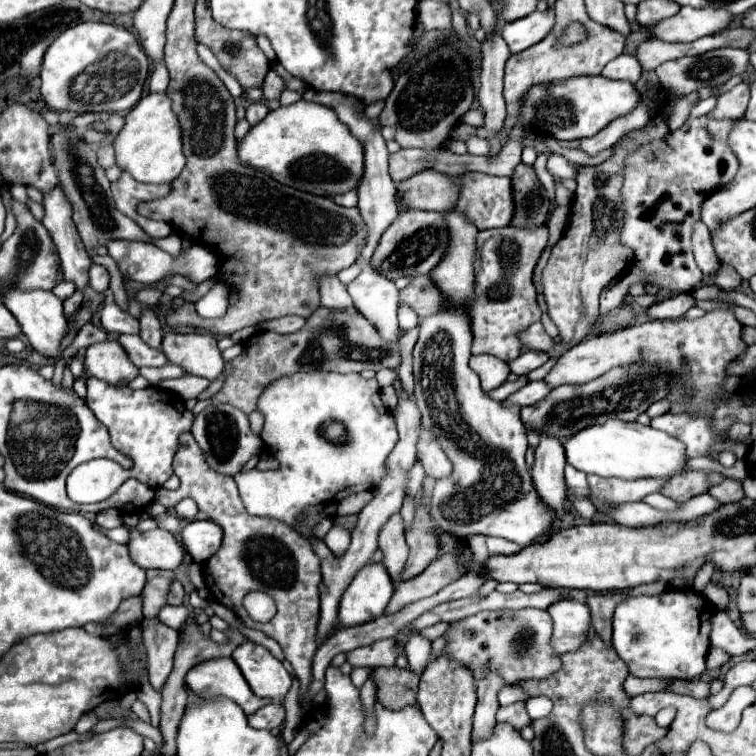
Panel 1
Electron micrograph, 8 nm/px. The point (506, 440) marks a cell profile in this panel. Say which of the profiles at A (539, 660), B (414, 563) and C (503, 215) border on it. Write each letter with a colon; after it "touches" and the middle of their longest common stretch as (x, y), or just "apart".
A: apart
B: touches (431, 517)
C: touches (467, 219)

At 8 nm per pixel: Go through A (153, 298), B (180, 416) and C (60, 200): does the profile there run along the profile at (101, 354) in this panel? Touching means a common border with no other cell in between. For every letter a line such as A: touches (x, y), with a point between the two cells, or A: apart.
A: apart
B: touches (106, 381)
C: apart

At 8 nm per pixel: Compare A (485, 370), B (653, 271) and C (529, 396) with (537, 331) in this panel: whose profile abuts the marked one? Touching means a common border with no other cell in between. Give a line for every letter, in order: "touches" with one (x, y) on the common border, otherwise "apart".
A: apart
B: apart
C: apart

